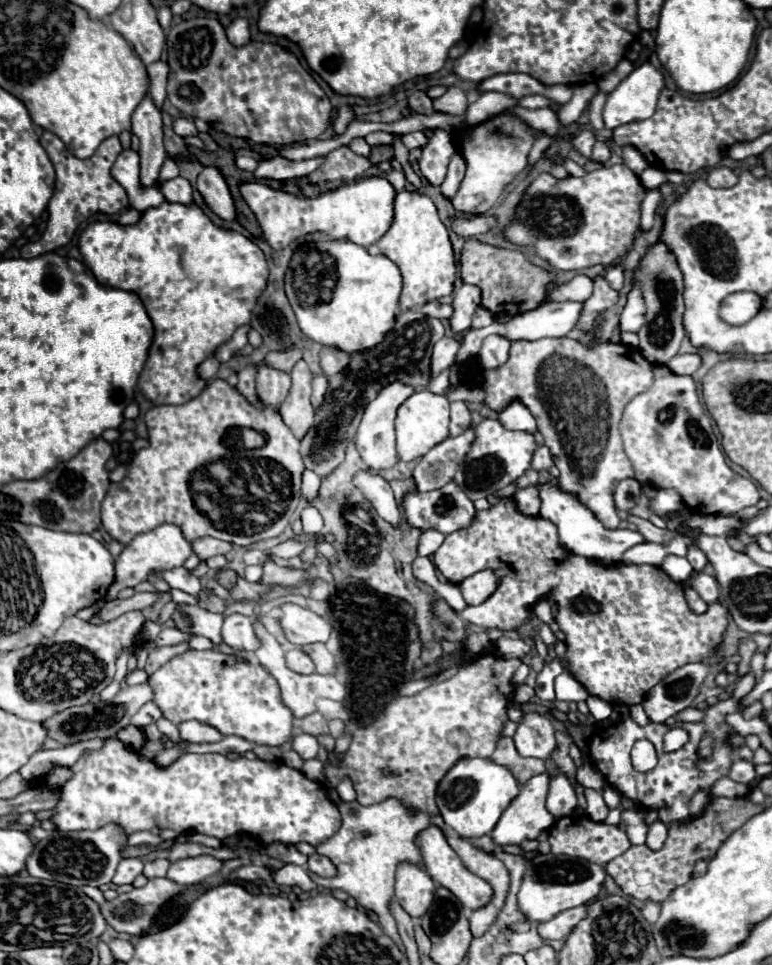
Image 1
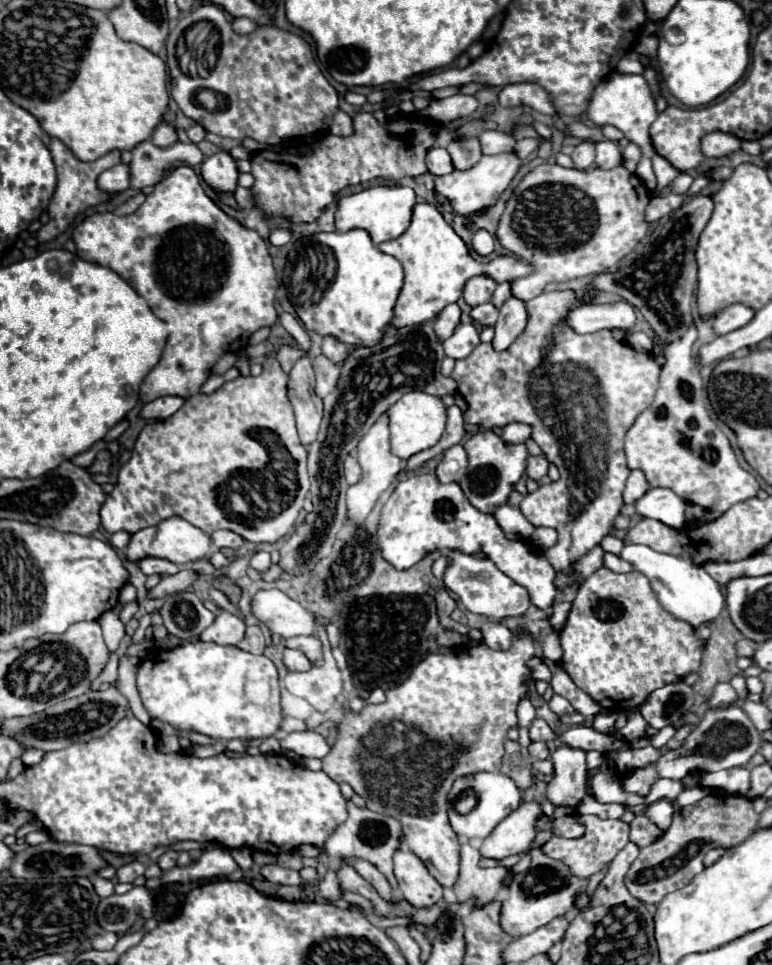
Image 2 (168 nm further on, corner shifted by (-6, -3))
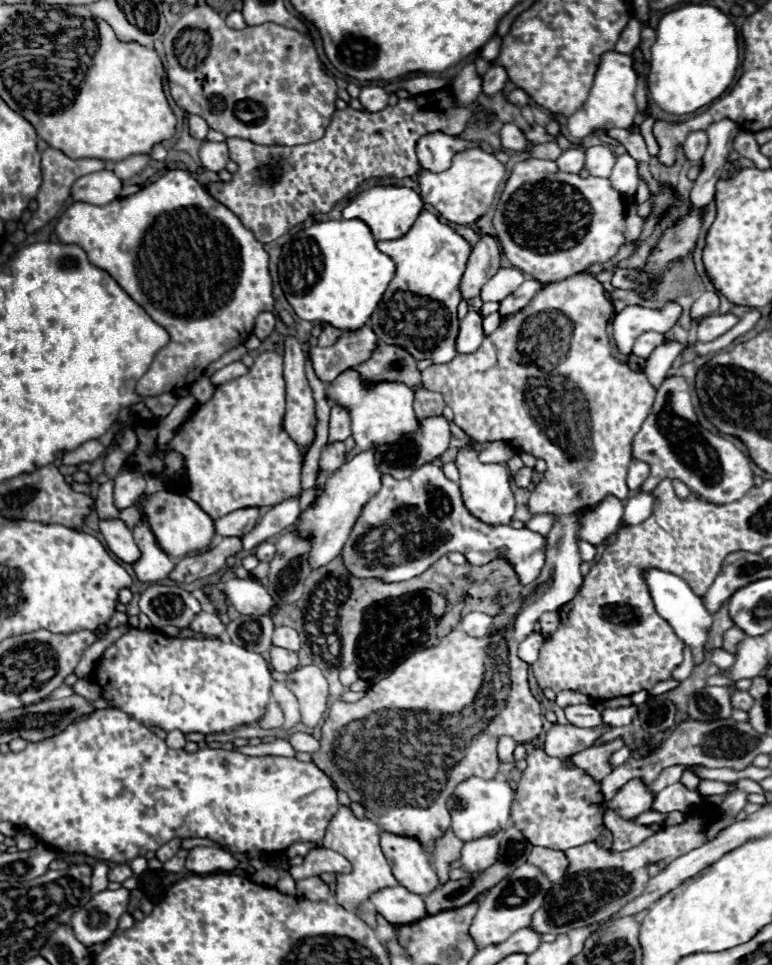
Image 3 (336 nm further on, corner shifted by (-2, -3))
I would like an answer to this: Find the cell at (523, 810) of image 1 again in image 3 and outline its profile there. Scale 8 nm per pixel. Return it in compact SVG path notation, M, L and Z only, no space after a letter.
M498 834L470 840L462 848L460 862L462 862L464 870L468 870L468 872L482 872L496 862L498 850L500 850L500 836Z

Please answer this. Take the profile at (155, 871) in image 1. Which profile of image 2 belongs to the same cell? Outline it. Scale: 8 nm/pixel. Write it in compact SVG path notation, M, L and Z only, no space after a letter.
M166 850L166 852L160 856L158 866L160 866L162 870L170 870L170 868L176 866L176 858L178 858L178 852L176 852L176 850Z

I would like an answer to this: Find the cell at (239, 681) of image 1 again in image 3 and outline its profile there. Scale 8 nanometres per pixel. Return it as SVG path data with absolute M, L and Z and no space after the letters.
M132 628L104 652L94 668L92 680L102 688L108 702L122 712L128 712L128 716L140 720L144 726L158 726L166 732L180 730L182 734L234 732L240 726L260 722L266 714L274 682L270 668L260 654L248 652L232 642L224 642L220 638L170 638L158 630L138 628Z

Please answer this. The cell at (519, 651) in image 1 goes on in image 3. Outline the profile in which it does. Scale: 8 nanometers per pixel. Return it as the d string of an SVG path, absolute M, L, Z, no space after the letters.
M470 612L462 618L462 628L468 636L482 638L492 630L492 618L482 612Z

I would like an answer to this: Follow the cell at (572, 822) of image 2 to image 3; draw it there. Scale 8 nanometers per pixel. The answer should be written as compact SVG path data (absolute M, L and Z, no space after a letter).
M542 748L530 750L526 762L528 762L528 768L524 770L524 774L518 782L516 798L512 802L514 824L526 836L526 840L534 846L546 846L546 848L556 848L556 850L568 850L572 846L594 842L600 836L602 828L604 828L602 816L604 816L604 808L608 806L606 800L600 796L598 782L594 782L580 768L576 768L576 770L564 768L562 760L552 760Z

